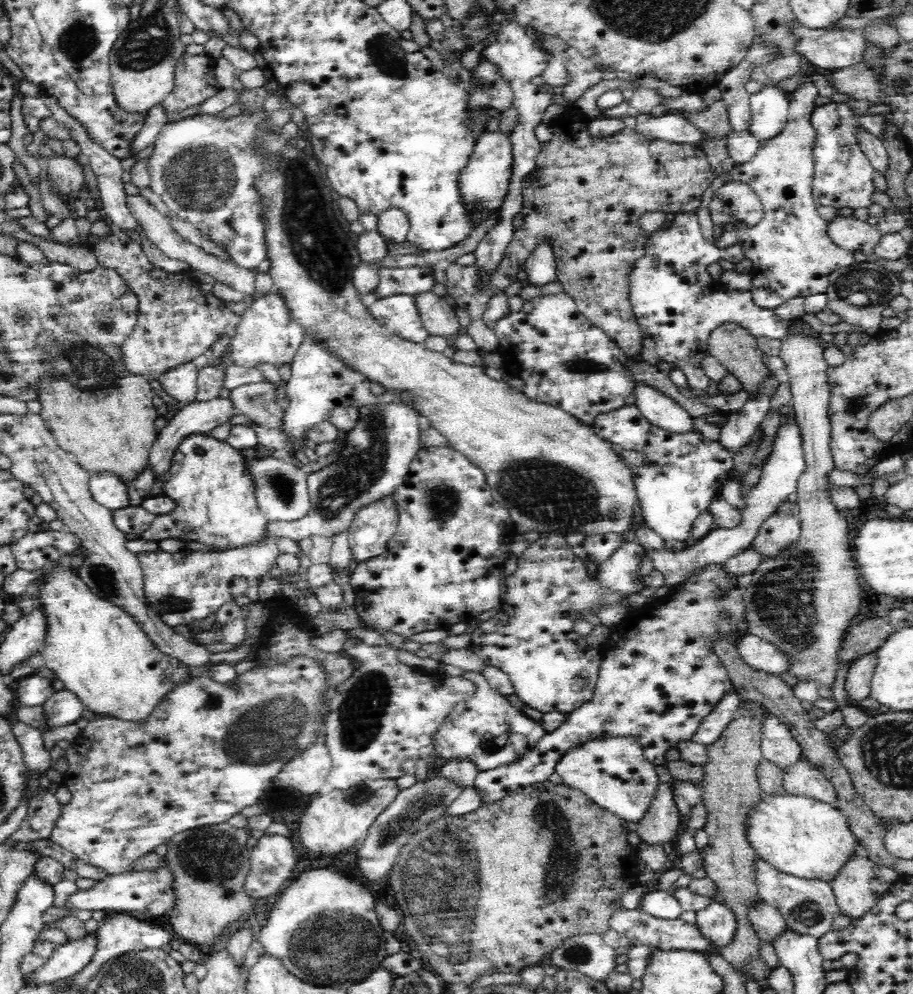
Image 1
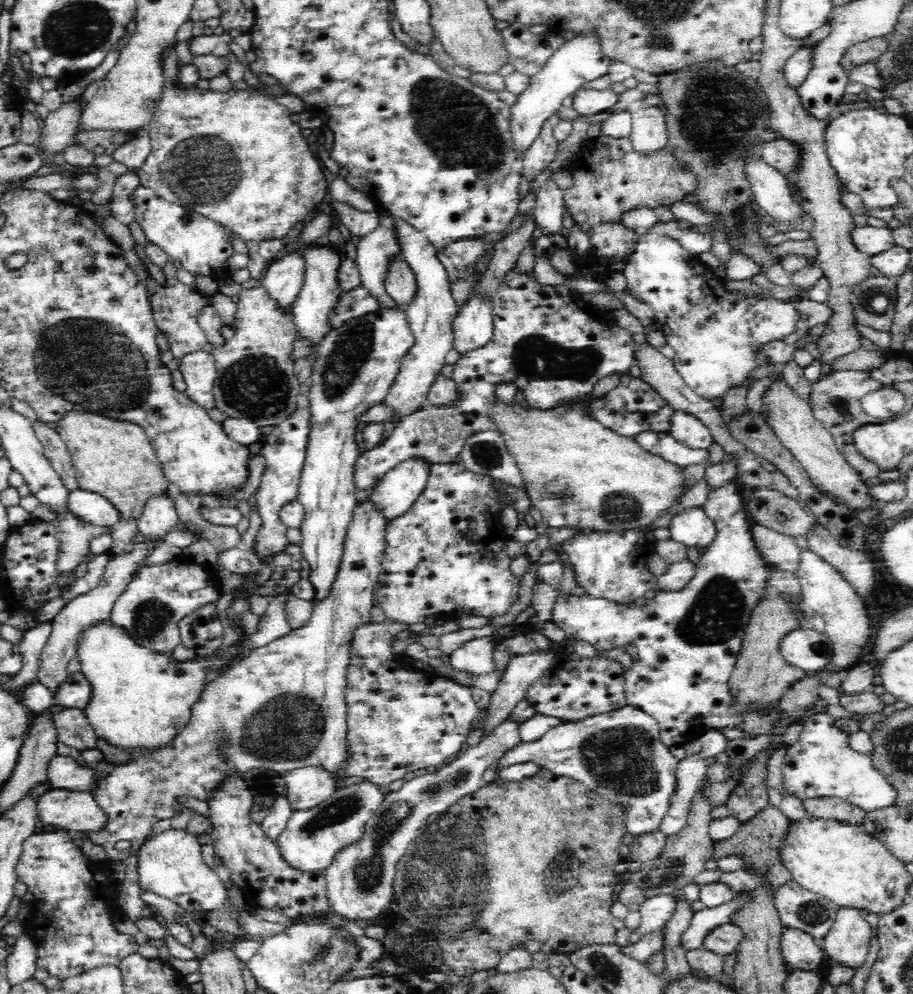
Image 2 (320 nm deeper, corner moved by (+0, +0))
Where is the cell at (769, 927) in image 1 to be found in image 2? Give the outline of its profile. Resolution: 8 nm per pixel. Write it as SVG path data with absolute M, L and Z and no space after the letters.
M784 927L781 934L781 953L793 969L818 973L828 960L819 940L798 928Z

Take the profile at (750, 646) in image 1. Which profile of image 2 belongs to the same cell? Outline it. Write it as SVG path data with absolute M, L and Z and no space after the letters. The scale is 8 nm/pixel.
M802 626L779 640L777 652L785 664L809 674L827 668L834 654L834 645L825 633Z

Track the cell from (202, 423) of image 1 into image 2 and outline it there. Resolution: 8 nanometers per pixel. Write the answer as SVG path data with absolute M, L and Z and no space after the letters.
M166 495L150 498L145 505L143 514L138 519L137 528L140 535L146 538L146 545L154 549L163 542L162 536L173 532L179 524L179 517L174 499Z

